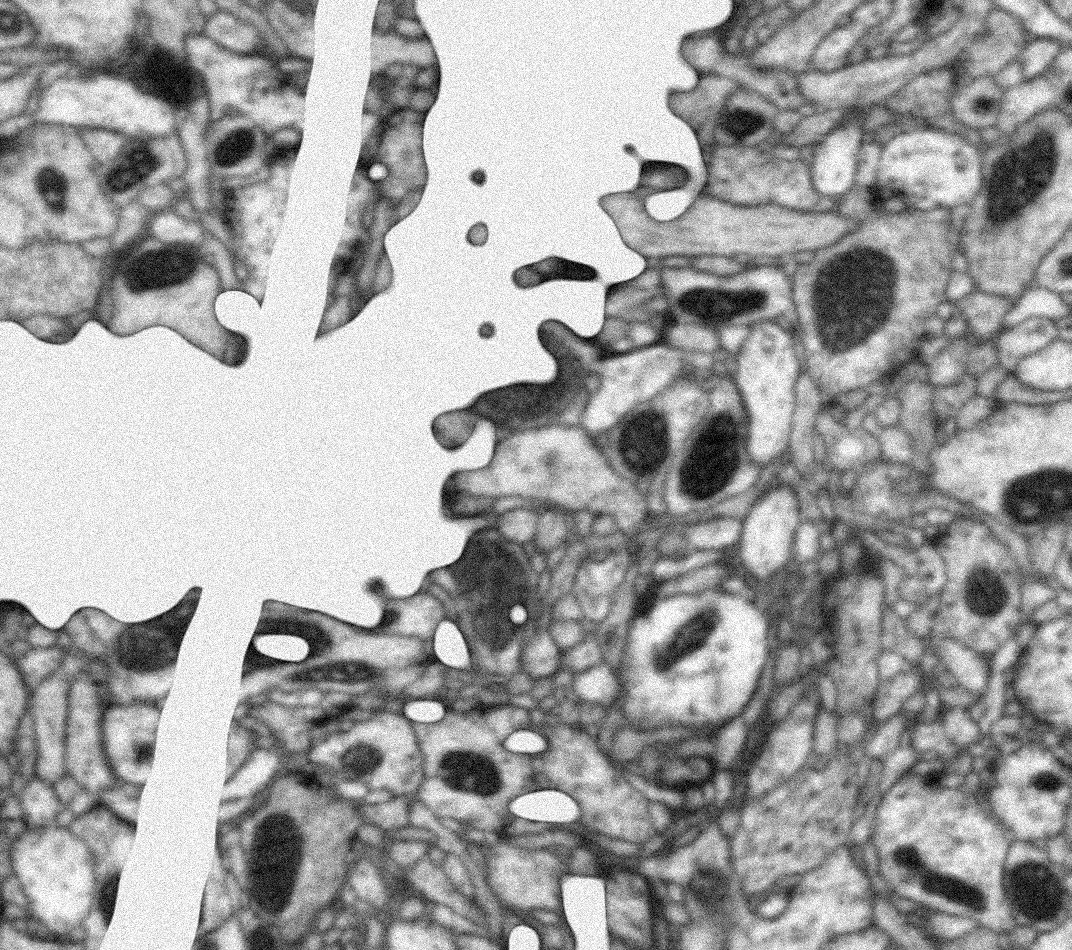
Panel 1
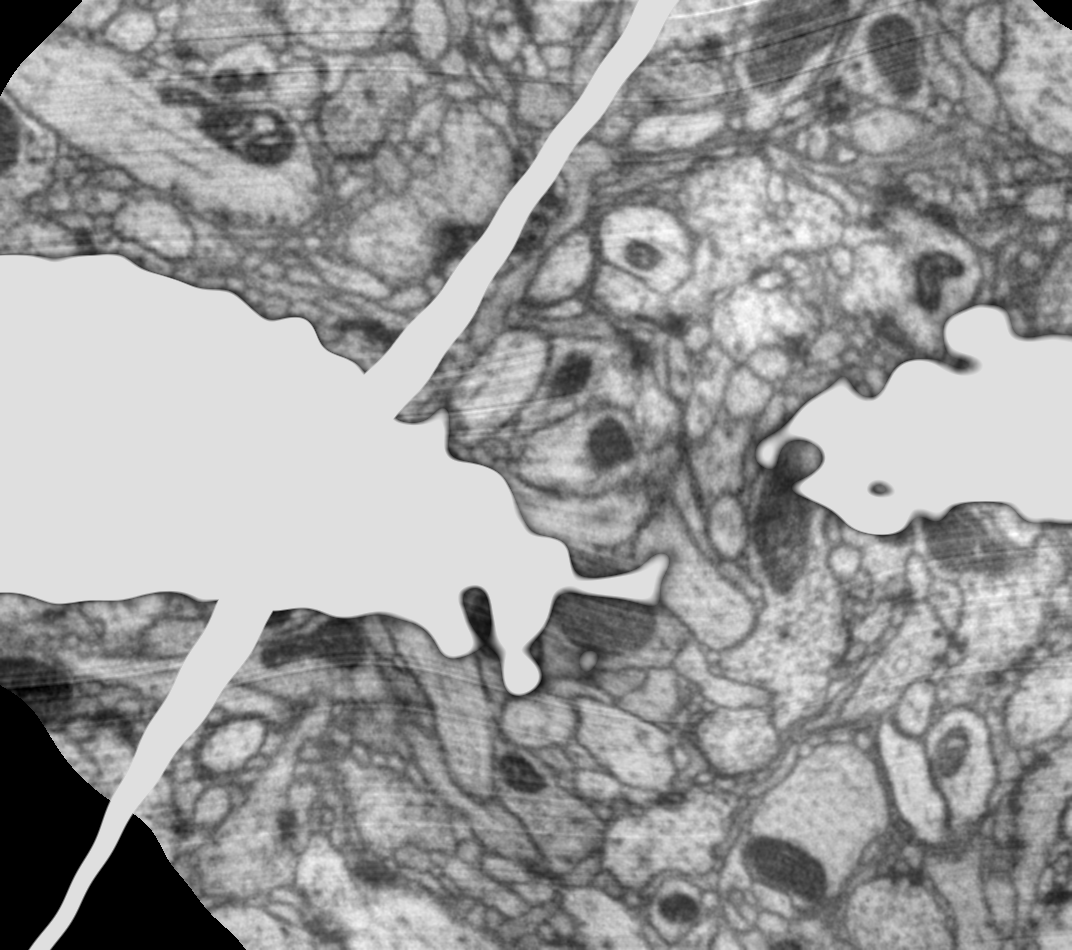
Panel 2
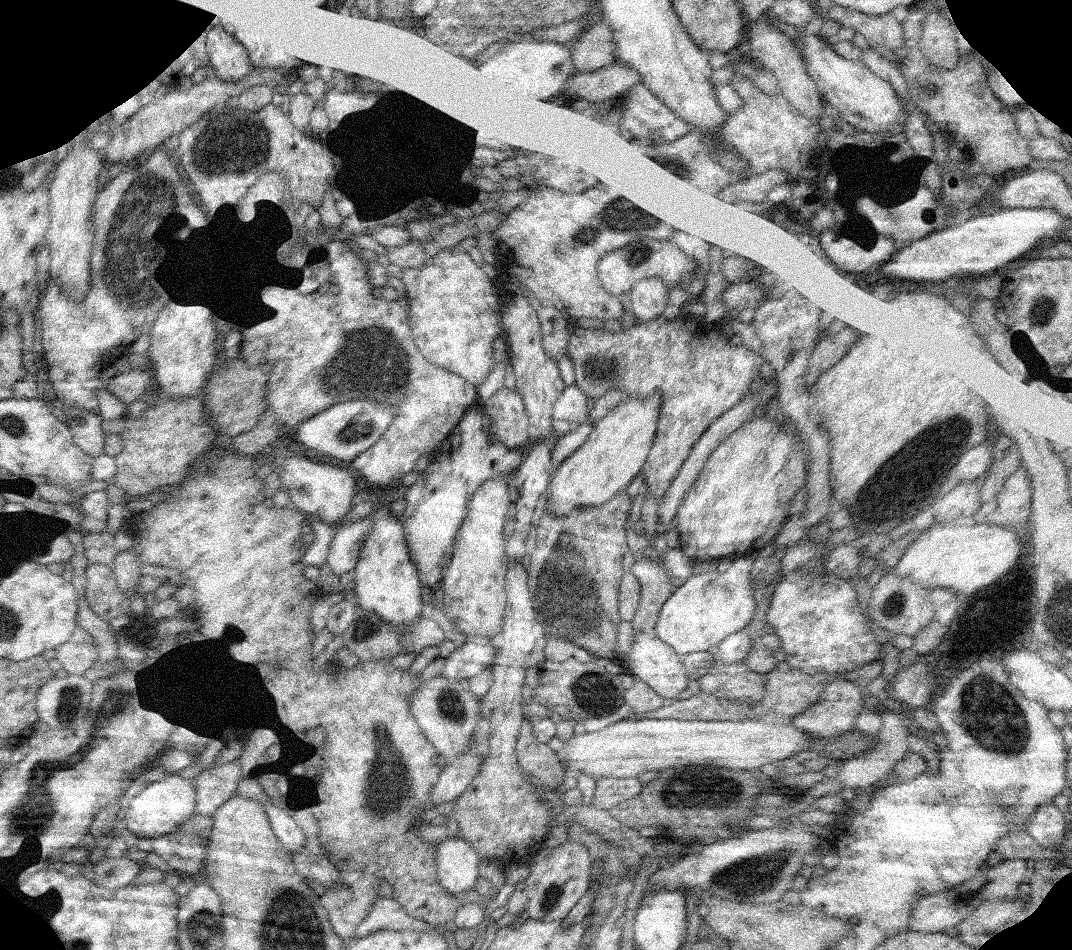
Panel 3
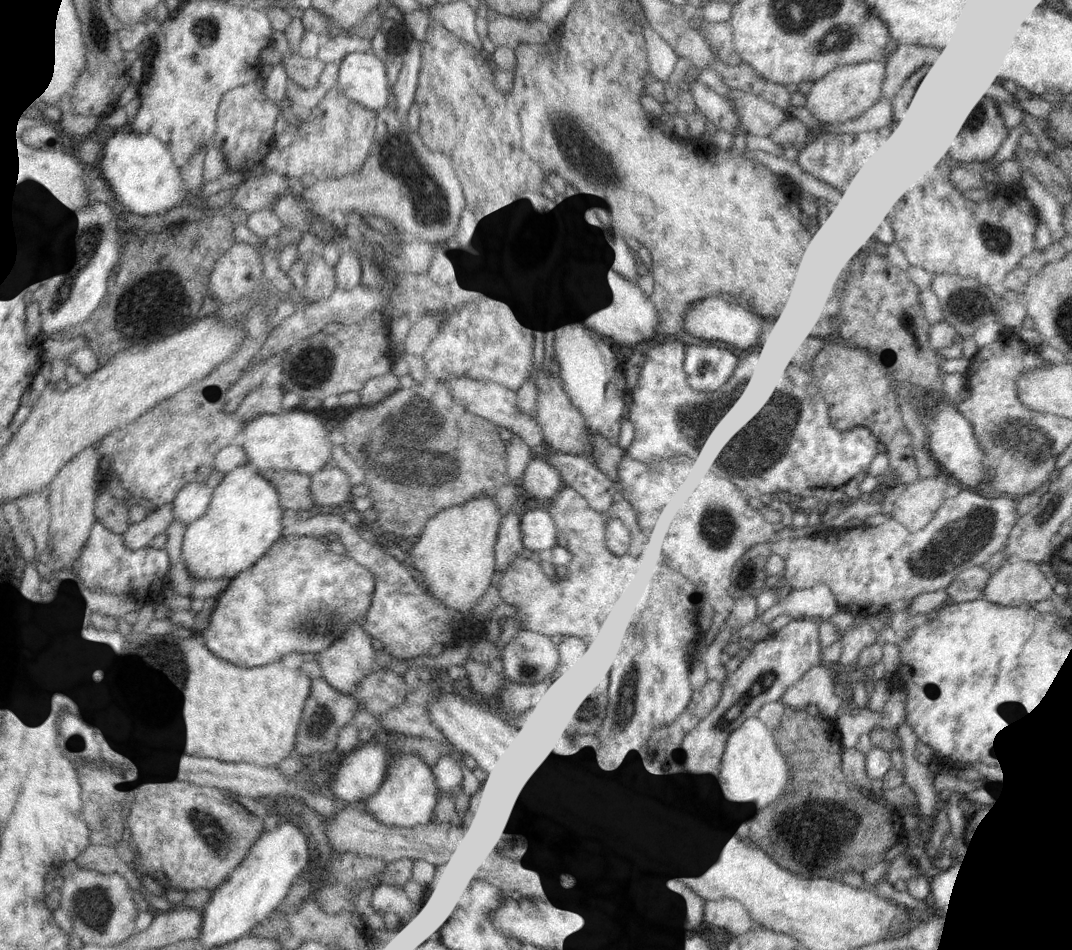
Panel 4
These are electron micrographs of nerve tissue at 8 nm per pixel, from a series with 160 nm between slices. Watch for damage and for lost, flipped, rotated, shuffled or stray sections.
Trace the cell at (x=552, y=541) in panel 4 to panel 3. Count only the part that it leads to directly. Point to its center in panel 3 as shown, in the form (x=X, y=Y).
(x=571, y=408)

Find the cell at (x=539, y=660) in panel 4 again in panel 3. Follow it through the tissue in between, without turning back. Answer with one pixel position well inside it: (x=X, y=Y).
(x=648, y=299)

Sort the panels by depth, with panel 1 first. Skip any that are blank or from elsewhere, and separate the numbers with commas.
1, 2, 3, 4

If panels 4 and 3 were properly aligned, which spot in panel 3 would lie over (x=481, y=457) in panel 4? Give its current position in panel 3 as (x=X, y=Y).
(x=550, y=516)

